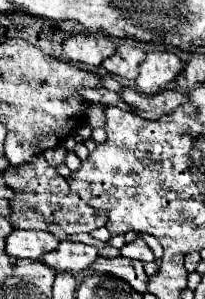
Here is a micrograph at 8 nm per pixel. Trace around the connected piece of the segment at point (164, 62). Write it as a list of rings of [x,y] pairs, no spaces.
[[[170,51],[148,53],[144,63],[140,63],[140,75],[136,79],[136,87],[146,95],[154,95],[156,91],[172,83],[180,71],[182,61],[174,53]]]

